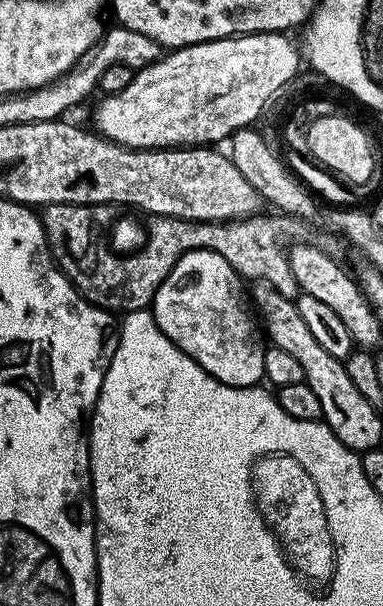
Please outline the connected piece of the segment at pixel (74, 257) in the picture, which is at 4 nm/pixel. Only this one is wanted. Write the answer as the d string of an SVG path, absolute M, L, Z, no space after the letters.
M48 203L40 211L46 244L50 246L51 256L58 264L58 268L69 277L77 291L89 303L103 307L105 311L111 313L147 310L153 304L154 294L160 289L160 285L166 280L176 261L180 261L180 257L184 257L189 251L220 253L220 257L224 257L224 261L228 261L228 265L232 265L232 269L243 280L267 283L272 285L272 289L276 289L276 293L280 293L280 297L297 300L300 292L296 285L296 277L292 277L286 239L290 239L289 241L299 239L314 247L322 247L324 243L321 233L309 231L306 228L309 226L305 222L291 221L286 217L269 219L265 213L250 215L247 219L231 219L228 223L193 223L190 219L173 219L156 215L149 220L150 224L145 224L146 244L143 245L142 251L136 252L135 255L117 255L106 240L106 231L108 235L116 219L114 211L113 206L105 203Z

